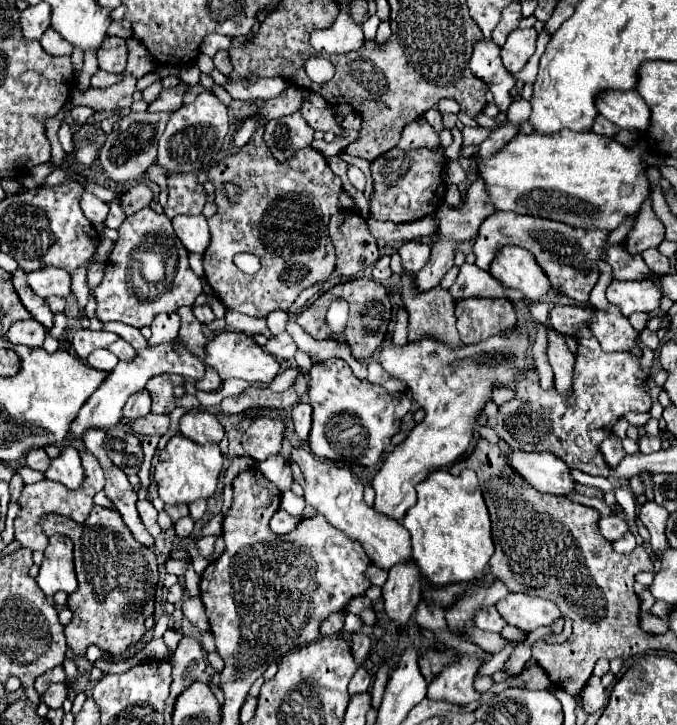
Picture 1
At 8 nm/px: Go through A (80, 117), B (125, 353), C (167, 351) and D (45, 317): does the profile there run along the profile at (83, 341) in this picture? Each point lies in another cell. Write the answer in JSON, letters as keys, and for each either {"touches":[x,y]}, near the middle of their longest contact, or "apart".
{"A":"apart","B":{"touches":[113,342]},"C":{"touches":[113,332]},"D":"apart"}

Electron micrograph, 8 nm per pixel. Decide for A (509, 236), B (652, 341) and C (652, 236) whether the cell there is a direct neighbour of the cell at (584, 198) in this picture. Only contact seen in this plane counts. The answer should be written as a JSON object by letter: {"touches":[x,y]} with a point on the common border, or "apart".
{"A":{"touches":[552,219]},"B":"apart","C":{"touches":[643,203]}}

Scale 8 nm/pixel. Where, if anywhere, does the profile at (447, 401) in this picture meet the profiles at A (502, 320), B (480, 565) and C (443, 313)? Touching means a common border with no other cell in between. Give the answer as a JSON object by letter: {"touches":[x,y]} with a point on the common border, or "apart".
{"A":{"touches":[490,336]},"B":{"touches":[415,490]},"C":{"touches":[437,342]}}

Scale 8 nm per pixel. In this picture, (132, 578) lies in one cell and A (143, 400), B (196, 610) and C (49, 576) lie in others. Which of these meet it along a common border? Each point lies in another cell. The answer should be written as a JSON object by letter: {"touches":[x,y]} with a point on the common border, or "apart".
{"A":"apart","B":"apart","C":{"touches":[72,557]}}

